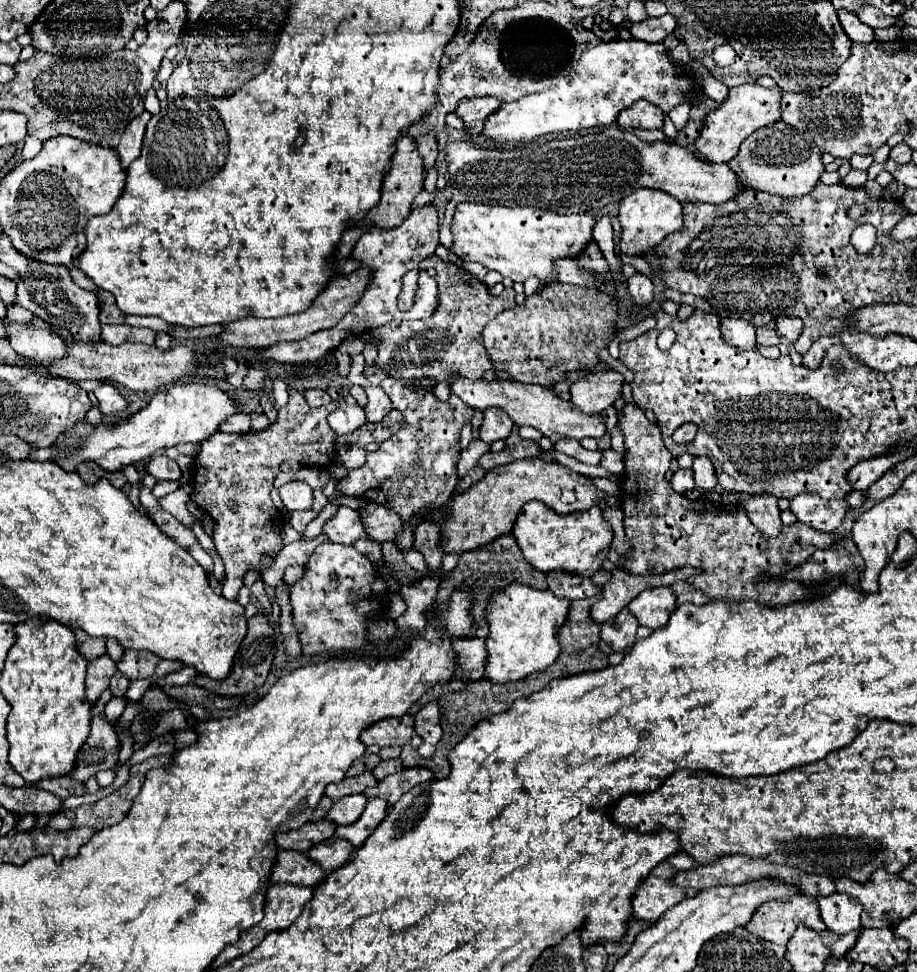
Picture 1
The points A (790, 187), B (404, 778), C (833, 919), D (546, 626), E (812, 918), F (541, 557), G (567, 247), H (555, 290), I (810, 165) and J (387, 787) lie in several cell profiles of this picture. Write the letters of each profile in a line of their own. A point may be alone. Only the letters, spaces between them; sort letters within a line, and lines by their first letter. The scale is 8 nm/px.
A I
B J
C
D
E
F
G
H

